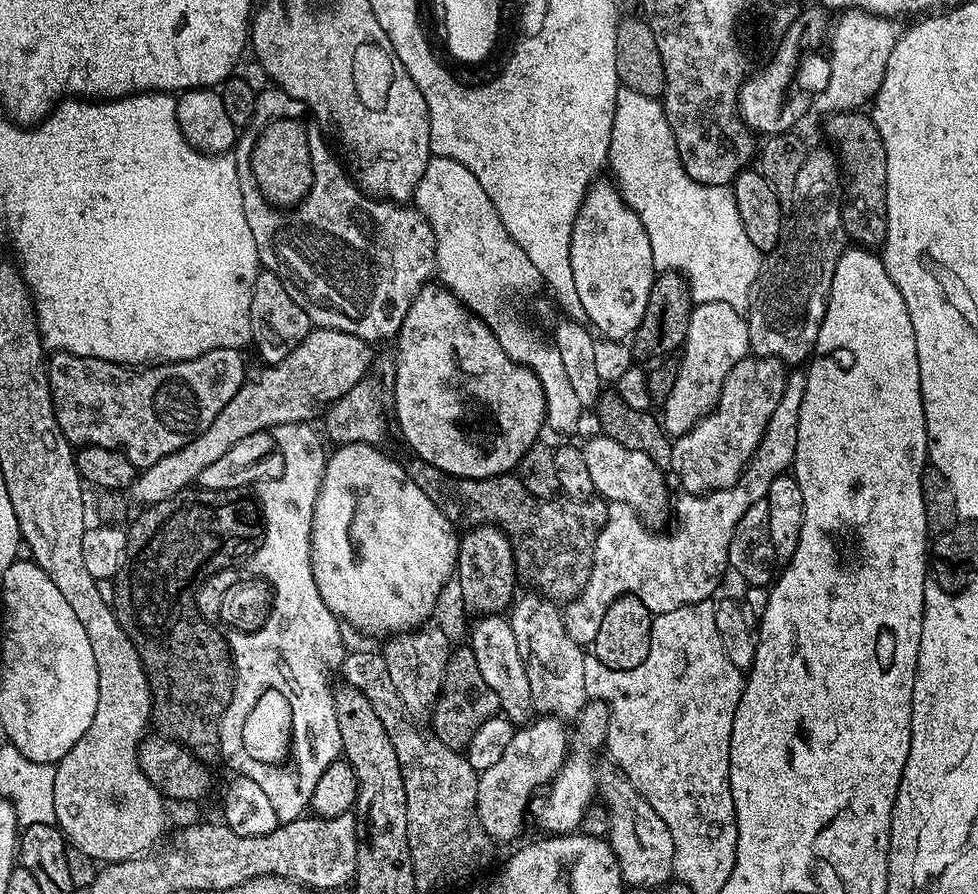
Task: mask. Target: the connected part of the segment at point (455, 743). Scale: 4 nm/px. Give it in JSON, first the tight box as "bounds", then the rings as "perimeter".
{"bounds":[430,646,500,750],"perimeter":[[[464,646],[451,653],[446,666],[446,678],[440,691],[440,697],[430,713],[432,728],[436,731],[436,736],[441,745],[453,750],[467,749],[470,738],[491,716],[500,712],[498,694],[486,686],[486,678],[482,678],[482,673],[478,671],[478,662],[474,658],[471,647]]]}

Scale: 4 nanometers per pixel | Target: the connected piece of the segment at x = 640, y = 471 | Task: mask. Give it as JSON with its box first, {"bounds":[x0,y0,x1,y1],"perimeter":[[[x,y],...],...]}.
{"bounds":[582,435,665,510],"perimeter":[[[595,435],[582,444],[586,471],[590,474],[593,489],[608,502],[622,502],[637,510],[654,507],[656,500],[664,496],[665,473],[662,469],[646,458],[646,454],[638,450],[626,450],[626,446],[614,442],[614,438],[609,436]]]}

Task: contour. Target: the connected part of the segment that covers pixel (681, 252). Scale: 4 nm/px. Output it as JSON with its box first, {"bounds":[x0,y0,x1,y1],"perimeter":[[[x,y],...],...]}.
{"bounds":[607,86,762,309],"perimeter":[[[623,86],[618,90],[607,167],[616,175],[614,184],[621,198],[636,211],[650,238],[657,270],[683,276],[696,304],[726,302],[731,308],[747,309],[762,271],[762,254],[746,236],[733,189],[723,184],[699,184],[686,174],[674,146],[670,122],[666,122],[663,103],[657,97],[638,94],[638,90]]]}

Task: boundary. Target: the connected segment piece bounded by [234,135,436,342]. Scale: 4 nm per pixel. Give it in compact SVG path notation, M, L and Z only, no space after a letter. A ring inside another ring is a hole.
M241 135L239 139L237 139L234 155L236 157L236 165L238 166L238 182L242 190L242 206L246 210L246 222L250 222L250 234L254 234L254 242L256 243L256 248L260 252L260 259L263 267L267 269L267 271L273 272L274 275L291 290L291 294L298 302L298 306L302 306L302 310L306 310L306 314L312 320L315 327L342 330L343 332L349 332L369 342L377 342L376 340L391 341L396 333L399 332L402 322L406 318L406 310L410 310L410 306L416 301L416 295L421 292L425 284L433 279L434 273L436 272L436 238L428 219L426 219L419 208L415 206L409 206L404 202L393 202L385 198L373 198L369 193L358 190L355 179L349 175L343 163L340 165L339 162L332 157L331 147L326 146L326 144L312 144L312 149L315 150L315 153L312 154L314 166L312 166L312 170L310 170L310 182L308 182L306 190L304 190L296 200L280 202L280 200L272 198L272 196L264 190L264 186L262 186L262 182L260 182L260 178L258 178L256 164L254 164L254 162L256 162L256 152L258 152L258 148L260 148L260 146L254 148L254 146L248 142L248 139Z

